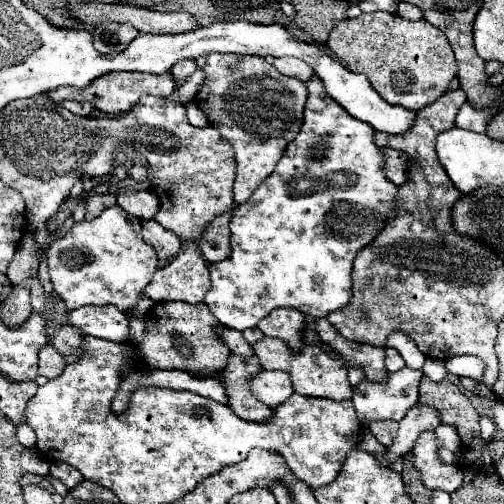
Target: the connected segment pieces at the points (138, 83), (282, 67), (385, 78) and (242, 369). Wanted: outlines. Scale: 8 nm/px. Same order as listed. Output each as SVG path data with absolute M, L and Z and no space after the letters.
M106 73L100 75L96 81L92 81L92 85L84 87L84 89L72 89L72 87L60 87L54 89L50 93L46 93L54 103L62 103L62 101L88 101L92 103L94 109L110 113L110 115L118 115L118 113L126 113L132 109L132 105L136 105L136 101L142 95L158 95L158 97L170 97L176 89L174 77L170 73L166 75L144 75L144 73Z
M278 57L274 59L274 67L286 75L286 77L296 77L300 81L308 81L308 77L312 77L312 69L308 67L308 63L296 59L296 57Z
M382 11L362 13L360 17L338 21L326 45L344 67L352 73L366 75L382 99L416 111L444 95L458 71L446 35L424 19L408 21Z
M230 355L228 365L224 371L218 373L220 381L226 387L228 395L228 405L232 411L248 421L268 421L272 417L272 409L264 403L260 403L252 393L250 393L250 379L260 371L260 361L258 357L238 357Z

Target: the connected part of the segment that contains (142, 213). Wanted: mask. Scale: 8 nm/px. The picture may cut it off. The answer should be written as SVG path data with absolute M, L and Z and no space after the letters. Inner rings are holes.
M138 191L138 193L118 193L118 205L126 209L126 213L138 217L138 219L152 219L158 211L158 199L150 191Z

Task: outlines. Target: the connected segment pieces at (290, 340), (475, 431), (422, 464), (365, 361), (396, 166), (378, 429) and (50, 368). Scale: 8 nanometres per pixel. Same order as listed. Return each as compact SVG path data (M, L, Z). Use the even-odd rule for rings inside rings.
M280 307L274 309L268 317L264 317L258 325L258 329L266 337L276 337L282 339L290 351L300 353L304 343L302 343L302 331L306 325L306 315L300 313L298 309L292 307Z
M422 377L418 401L434 407L442 423L456 427L464 451L474 449L478 445L480 415L472 405L472 401L450 379L442 379L440 383L434 383L430 377Z
M422 431L412 447L412 463L420 473L424 487L454 493L462 487L464 473L456 465L442 463L438 455L438 439L434 431Z
M316 319L316 331L320 339L328 347L332 347L348 365L360 367L364 371L366 381L386 383L388 371L384 367L384 347L348 341L328 323L328 319Z
M384 149L384 175L394 185L404 185L404 177L408 171L408 161L402 153L394 149Z
M372 421L368 423L368 429L382 445L390 445L392 437L396 437L398 423L396 421Z
M44 347L40 351L38 371L46 379L54 379L56 375L60 375L60 353L54 347Z

